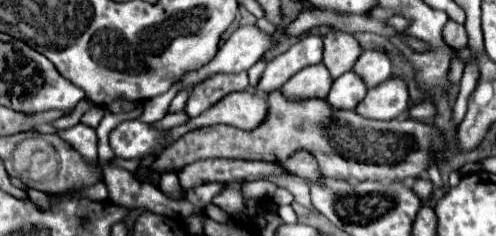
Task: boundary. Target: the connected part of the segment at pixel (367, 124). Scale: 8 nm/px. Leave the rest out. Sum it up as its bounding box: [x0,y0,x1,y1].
[150,90,440,180]

